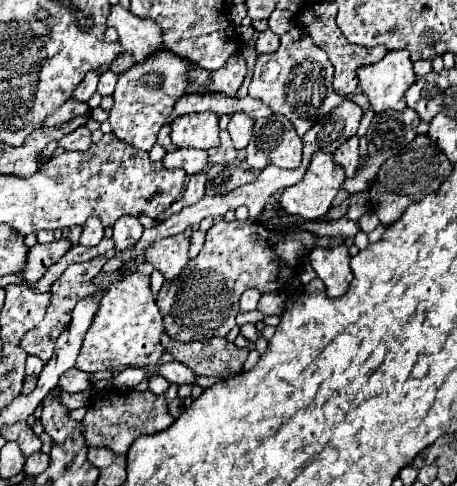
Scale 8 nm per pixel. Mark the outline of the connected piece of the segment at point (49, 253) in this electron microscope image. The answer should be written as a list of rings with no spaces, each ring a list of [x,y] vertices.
[[[63,237],[59,241],[55,239],[51,243],[35,243],[29,249],[25,267],[21,269],[21,273],[17,273],[17,277],[23,281],[29,281],[29,283],[37,283],[45,275],[45,271],[67,253],[69,247],[71,247],[71,243]]]

